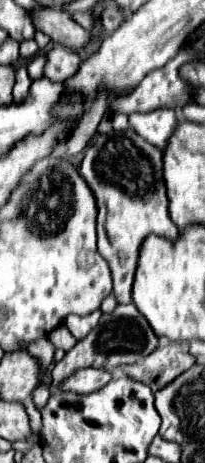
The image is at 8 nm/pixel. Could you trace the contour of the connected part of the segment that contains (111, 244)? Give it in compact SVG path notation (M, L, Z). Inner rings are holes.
M133 129L113 133L113 137L107 137L105 143L99 141L85 149L79 173L97 199L99 251L109 261L117 303L131 303L131 287L141 243L151 233L169 241L179 237L179 229L171 221L167 209L169 199L163 179L163 151L143 141L143 137L139 137Z

